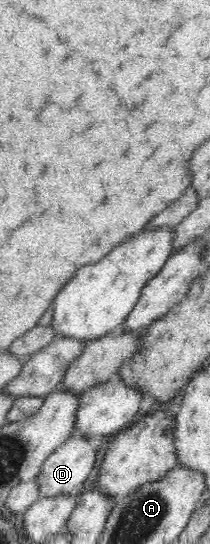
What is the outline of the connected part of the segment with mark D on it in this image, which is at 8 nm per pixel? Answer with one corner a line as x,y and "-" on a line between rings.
73,435
62,446
59,446
41,465
35,476
37,494
40,499
56,499
57,497
74,496
81,489
86,478
90,476
94,462
98,442
92,442

